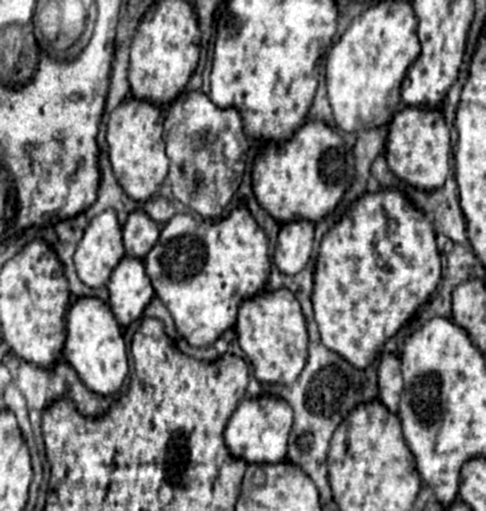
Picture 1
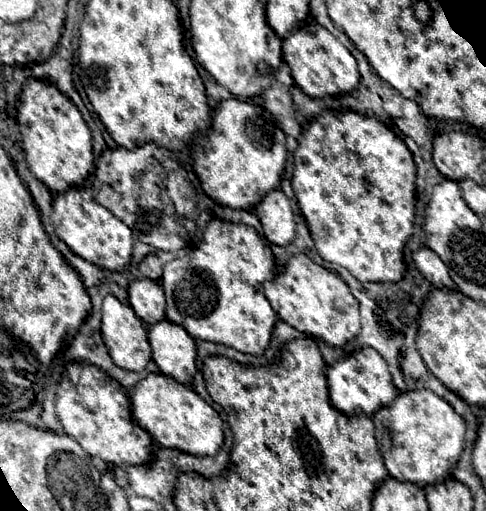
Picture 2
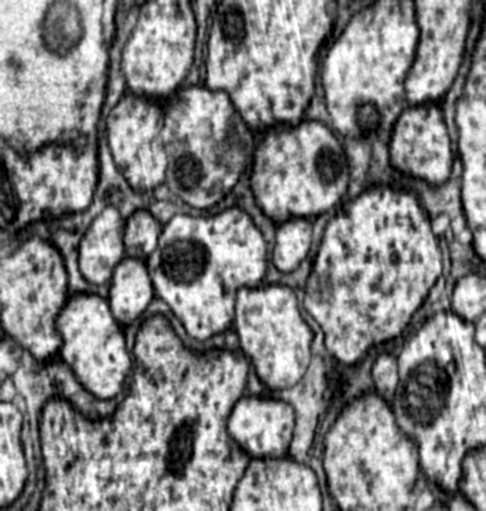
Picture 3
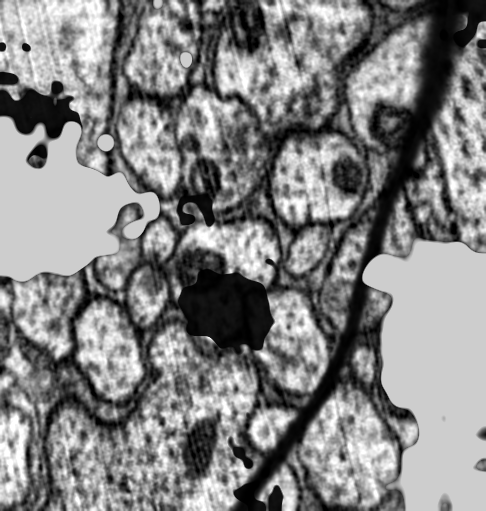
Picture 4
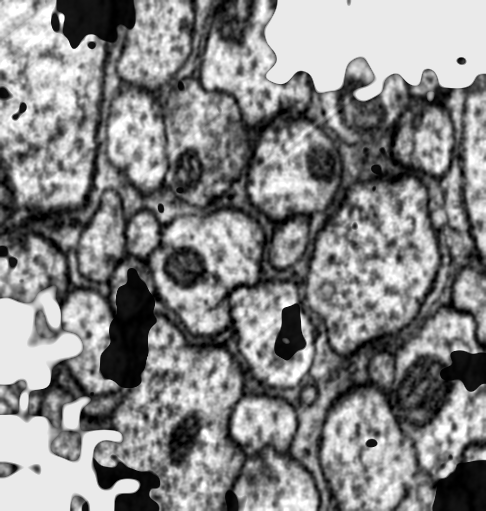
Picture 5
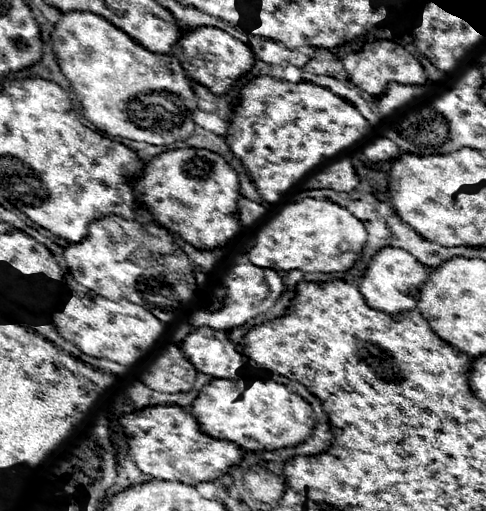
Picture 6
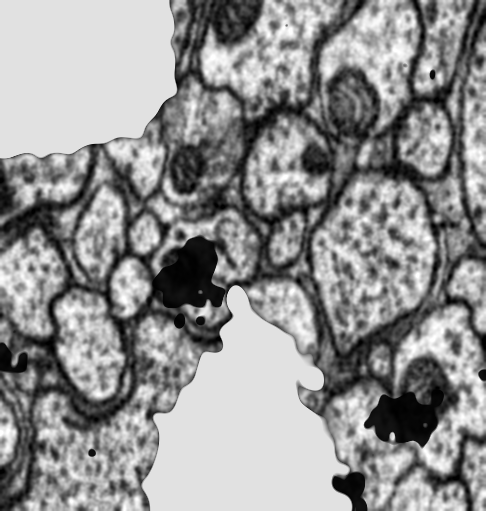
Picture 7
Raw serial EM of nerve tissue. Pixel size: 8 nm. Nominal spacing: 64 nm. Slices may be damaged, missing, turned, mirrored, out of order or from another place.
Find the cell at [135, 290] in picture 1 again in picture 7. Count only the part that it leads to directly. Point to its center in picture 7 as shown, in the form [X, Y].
[131, 285]

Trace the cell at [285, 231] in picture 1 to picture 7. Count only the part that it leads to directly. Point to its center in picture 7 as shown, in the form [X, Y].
[286, 243]

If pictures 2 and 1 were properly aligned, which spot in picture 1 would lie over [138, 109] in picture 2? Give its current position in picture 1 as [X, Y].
[246, 75]

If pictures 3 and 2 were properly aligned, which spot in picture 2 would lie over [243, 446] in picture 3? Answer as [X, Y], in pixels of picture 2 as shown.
[357, 408]

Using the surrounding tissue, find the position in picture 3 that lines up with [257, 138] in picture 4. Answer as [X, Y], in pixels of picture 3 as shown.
[239, 131]

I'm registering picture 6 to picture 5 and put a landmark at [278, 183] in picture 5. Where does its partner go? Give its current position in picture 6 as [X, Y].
[203, 212]

